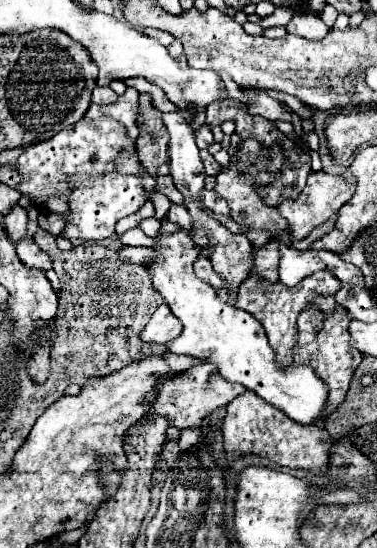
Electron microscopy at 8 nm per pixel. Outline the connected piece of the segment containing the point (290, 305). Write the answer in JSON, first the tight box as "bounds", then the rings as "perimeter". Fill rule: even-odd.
{"bounds":[235,271,341,365],"perimeter":[[[317,271],[309,277],[305,277],[295,287],[285,287],[285,285],[281,285],[281,281],[271,283],[271,281],[265,281],[263,277],[249,275],[239,287],[239,297],[237,297],[235,305],[237,305],[237,309],[249,311],[265,327],[265,333],[269,337],[269,345],[277,353],[277,361],[281,361],[281,365],[289,365],[289,363],[293,363],[293,347],[297,345],[297,323],[295,323],[297,315],[305,307],[311,305],[313,297],[335,295],[339,287],[341,287],[341,283],[329,271]]]}

